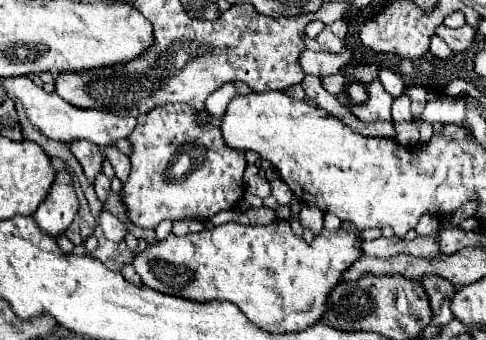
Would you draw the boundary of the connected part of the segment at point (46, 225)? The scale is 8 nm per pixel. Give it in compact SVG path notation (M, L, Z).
M66 170L56 172L56 180L52 184L50 194L38 206L38 214L34 220L42 232L56 238L66 232L78 212L78 196L72 184L72 178Z

